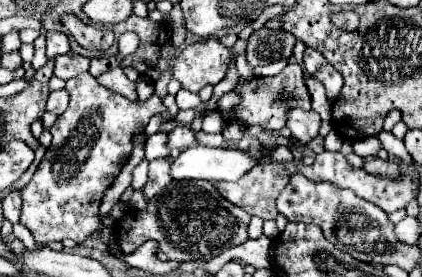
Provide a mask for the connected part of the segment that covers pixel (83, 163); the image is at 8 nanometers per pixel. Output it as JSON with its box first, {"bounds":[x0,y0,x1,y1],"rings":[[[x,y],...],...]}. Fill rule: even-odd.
{"bounds":[19,72,175,244],"rings":[[[89,72],[67,80],[71,96],[69,108],[57,118],[51,128],[53,142],[47,148],[37,172],[21,190],[23,210],[19,222],[35,236],[37,244],[71,238],[77,244],[85,242],[99,230],[99,206],[107,186],[123,170],[133,150],[133,136],[149,124],[153,116],[175,122],[175,116],[163,106],[161,98],[153,94],[145,102],[131,102],[125,96],[101,86]]]}

